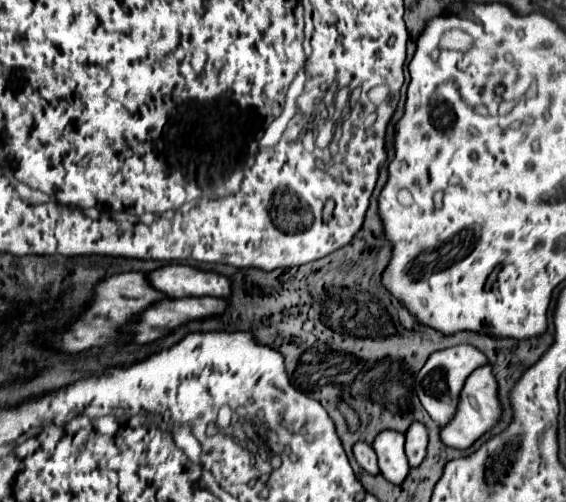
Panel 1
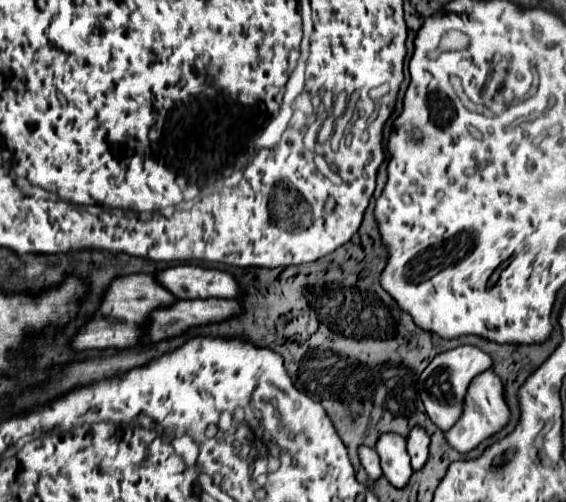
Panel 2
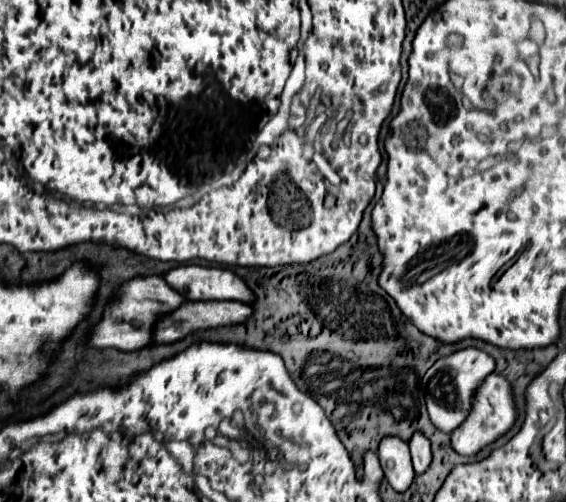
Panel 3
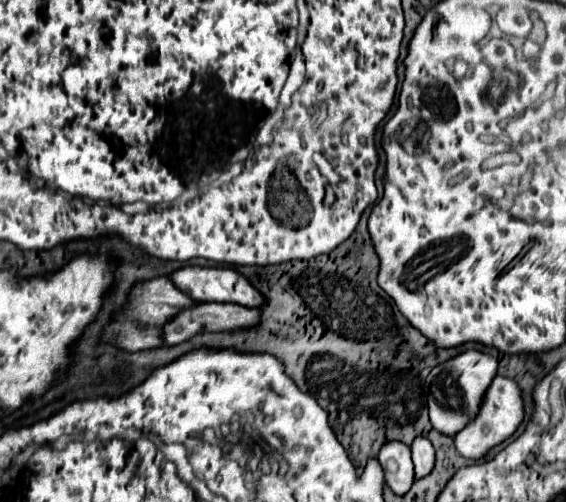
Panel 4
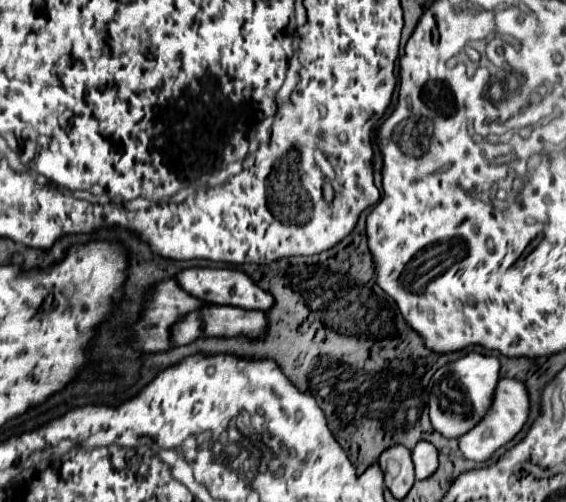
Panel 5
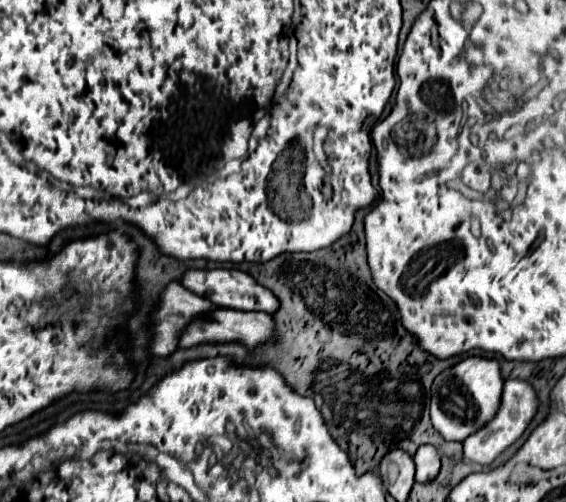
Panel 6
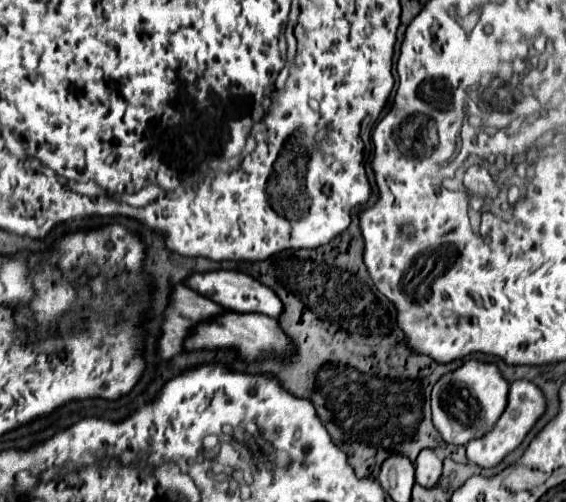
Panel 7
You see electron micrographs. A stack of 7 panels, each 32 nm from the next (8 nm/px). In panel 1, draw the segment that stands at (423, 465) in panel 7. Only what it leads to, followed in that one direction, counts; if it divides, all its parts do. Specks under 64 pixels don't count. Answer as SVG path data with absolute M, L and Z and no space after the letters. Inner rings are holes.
M420 422L410 424L406 432L406 456L408 456L410 466L418 466L424 460L426 444L428 444L428 434L426 434L424 424Z

